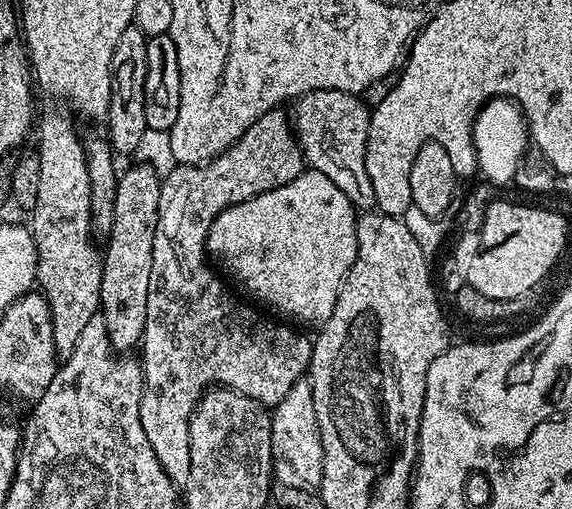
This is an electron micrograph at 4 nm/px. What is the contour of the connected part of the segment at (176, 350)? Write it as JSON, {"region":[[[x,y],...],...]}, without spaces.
{"region":[[[278,111],[264,112],[258,122],[254,122],[240,138],[203,166],[176,164],[163,177],[160,185],[158,222],[154,230],[154,250],[150,262],[150,290],[146,294],[146,322],[144,335],[138,345],[140,368],[144,372],[140,418],[142,430],[146,432],[146,442],[150,442],[150,450],[154,450],[154,458],[162,462],[162,470],[166,470],[177,486],[188,483],[188,427],[196,403],[209,388],[235,388],[238,394],[246,394],[259,404],[274,406],[282,402],[290,386],[294,386],[294,382],[307,373],[312,360],[313,341],[309,337],[307,340],[299,336],[294,329],[287,328],[292,327],[287,323],[284,325],[271,320],[276,319],[271,315],[259,316],[251,303],[248,305],[235,300],[223,284],[225,281],[212,273],[213,265],[206,259],[208,230],[219,212],[266,190],[286,186],[286,182],[294,182],[294,178],[305,171],[304,156],[296,143],[296,133],[289,117]]]}

